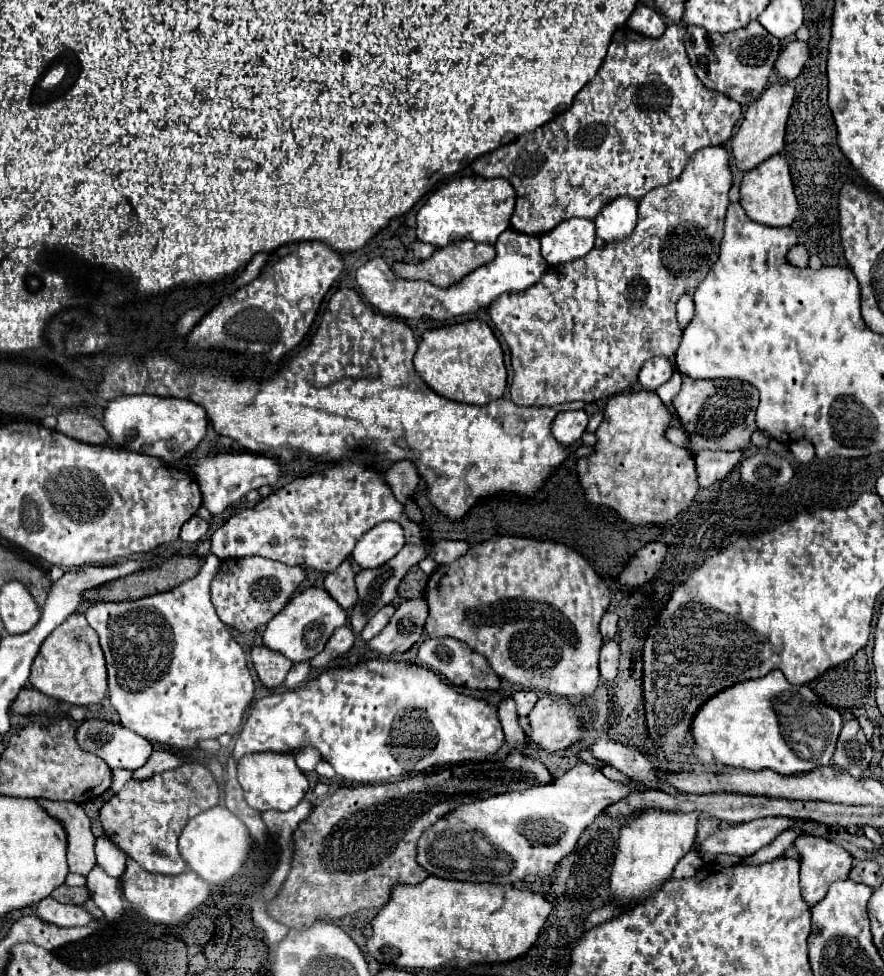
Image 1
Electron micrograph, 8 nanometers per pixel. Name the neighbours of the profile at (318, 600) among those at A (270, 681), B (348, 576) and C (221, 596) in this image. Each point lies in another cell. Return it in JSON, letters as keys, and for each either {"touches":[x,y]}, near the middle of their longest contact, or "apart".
{"A":{"touches":[279,653]},"B":{"touches":[335,600]},"C":{"touches":[278,611]}}

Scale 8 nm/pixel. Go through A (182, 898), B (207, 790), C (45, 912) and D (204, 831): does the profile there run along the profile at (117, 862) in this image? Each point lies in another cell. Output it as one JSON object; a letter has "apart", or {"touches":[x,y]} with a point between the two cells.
{"A":{"touches":[125,866]},"B":{"touches":[116,844]},"C":"apart","D":"apart"}

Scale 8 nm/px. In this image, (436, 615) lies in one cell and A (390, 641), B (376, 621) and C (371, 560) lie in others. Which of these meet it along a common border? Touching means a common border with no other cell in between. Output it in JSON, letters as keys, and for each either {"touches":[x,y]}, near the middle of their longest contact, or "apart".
{"A":{"touches":[427,611]},"B":"apart","C":"apart"}

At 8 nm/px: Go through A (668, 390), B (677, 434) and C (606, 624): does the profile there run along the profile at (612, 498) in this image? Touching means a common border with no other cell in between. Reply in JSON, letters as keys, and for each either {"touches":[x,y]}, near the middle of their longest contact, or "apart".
{"A":{"touches":[660,399]},"B":{"touches":[671,441]},"C":"apart"}

